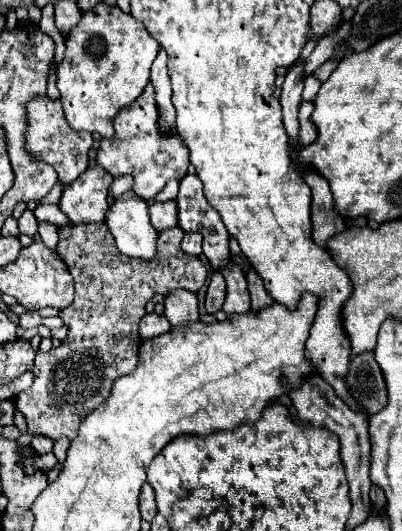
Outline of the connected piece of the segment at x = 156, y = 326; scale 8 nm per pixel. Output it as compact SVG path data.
M145 314L139 322L139 336L141 338L155 338L159 334L165 334L169 332L169 322L165 320L163 314Z

